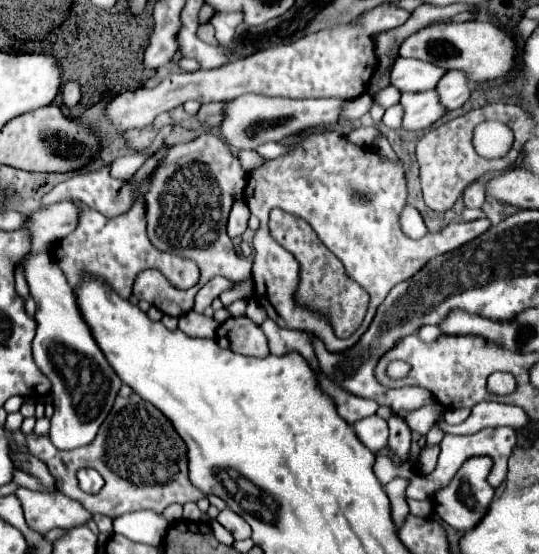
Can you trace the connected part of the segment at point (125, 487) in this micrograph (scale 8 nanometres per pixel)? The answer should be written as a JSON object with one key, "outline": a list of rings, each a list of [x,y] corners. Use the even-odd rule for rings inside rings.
{"outline":[[[131,393],[129,397],[117,397],[97,437],[87,447],[59,451],[51,445],[49,437],[29,433],[29,451],[47,463],[51,475],[57,479],[57,489],[81,501],[93,515],[103,513],[115,519],[123,513],[139,509],[153,509],[161,513],[171,503],[183,505],[187,501],[199,501],[205,497],[187,479],[185,443],[175,433],[167,417],[157,407],[143,401],[137,393]],[[83,467],[99,471],[99,475],[105,479],[105,485],[97,495],[81,491],[77,471]]]}

